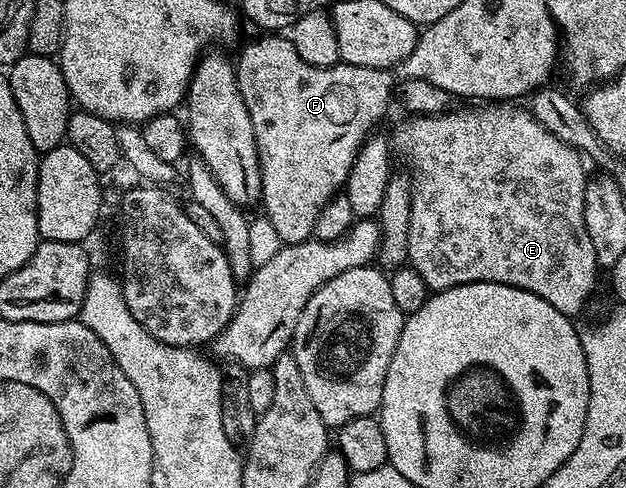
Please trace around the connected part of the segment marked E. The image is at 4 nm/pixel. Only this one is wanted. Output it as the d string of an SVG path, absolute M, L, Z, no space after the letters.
M482 102L477 106L468 106L472 108L458 108L438 112L434 116L421 116L419 114L411 115L410 120L402 120L394 128L394 136L392 135L392 148L395 153L398 152L404 159L410 163L410 168L414 171L414 180L412 176L412 191L410 194L410 217L408 218L408 254L410 255L409 267L415 268L420 274L420 278L424 278L424 282L434 292L443 292L445 288L455 288L456 286L464 286L465 284L475 284L476 282L496 282L497 284L507 284L508 286L516 286L520 290L528 290L532 294L536 294L540 298L544 298L544 302L548 302L552 306L556 306L556 310L560 310L560 314L571 318L578 318L578 315L586 308L586 303L590 300L590 295L594 292L594 287L598 284L598 274L600 267L597 262L596 253L592 248L591 239L588 238L588 230L585 229L584 218L584 192L588 179L588 172L582 169L584 163L583 157L572 146L568 146L564 142L560 142L560 138L556 138L556 134L552 134L548 130L544 130L544 126L540 126L540 122L536 122L536 118L530 113L529 107L522 106L514 102Z

